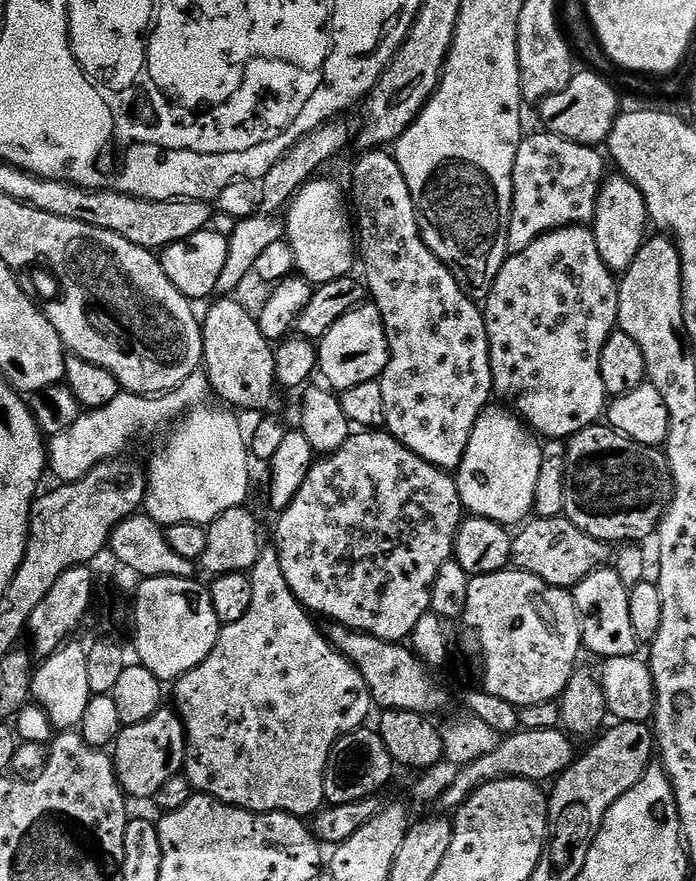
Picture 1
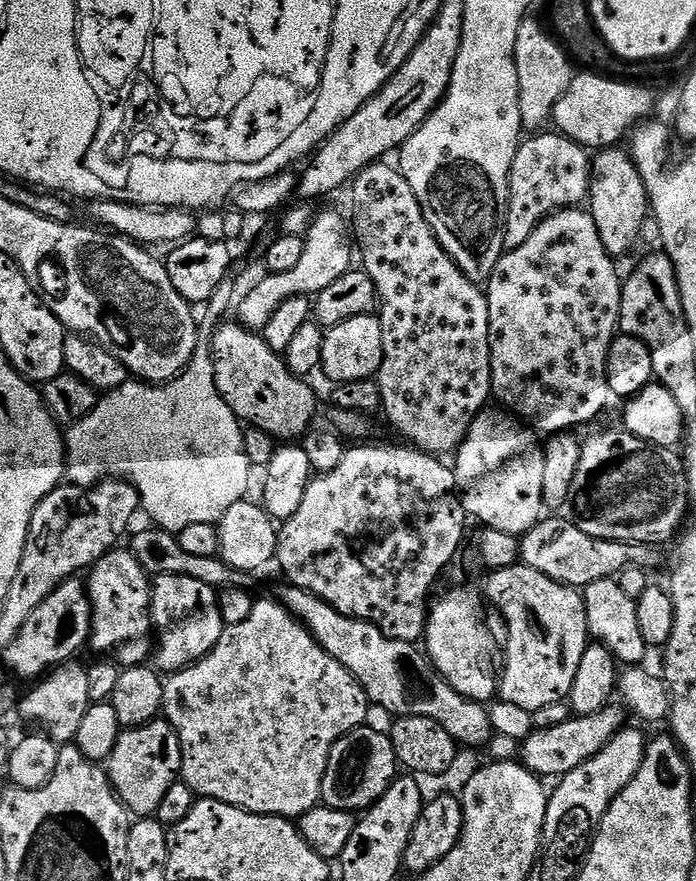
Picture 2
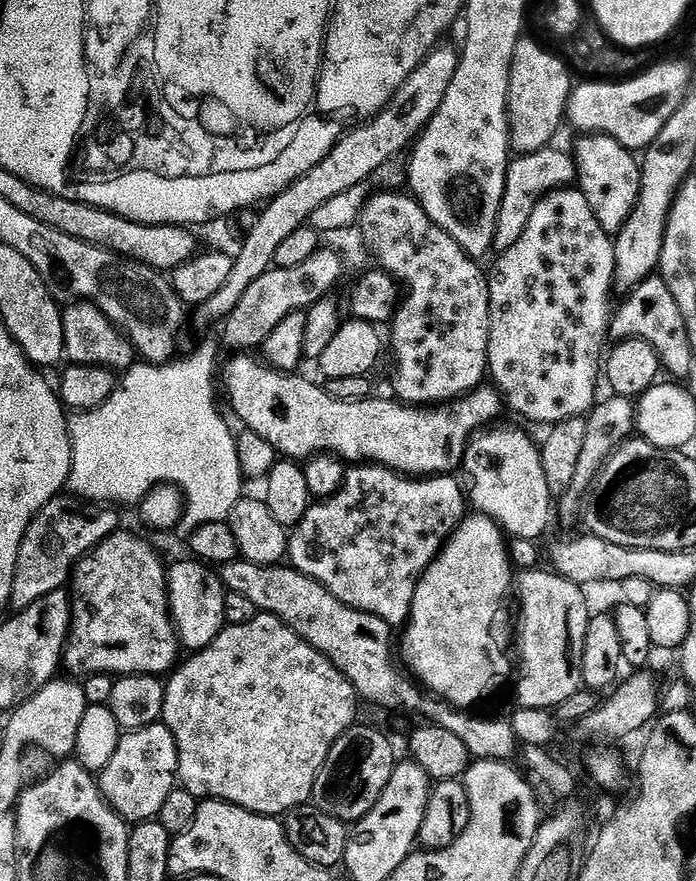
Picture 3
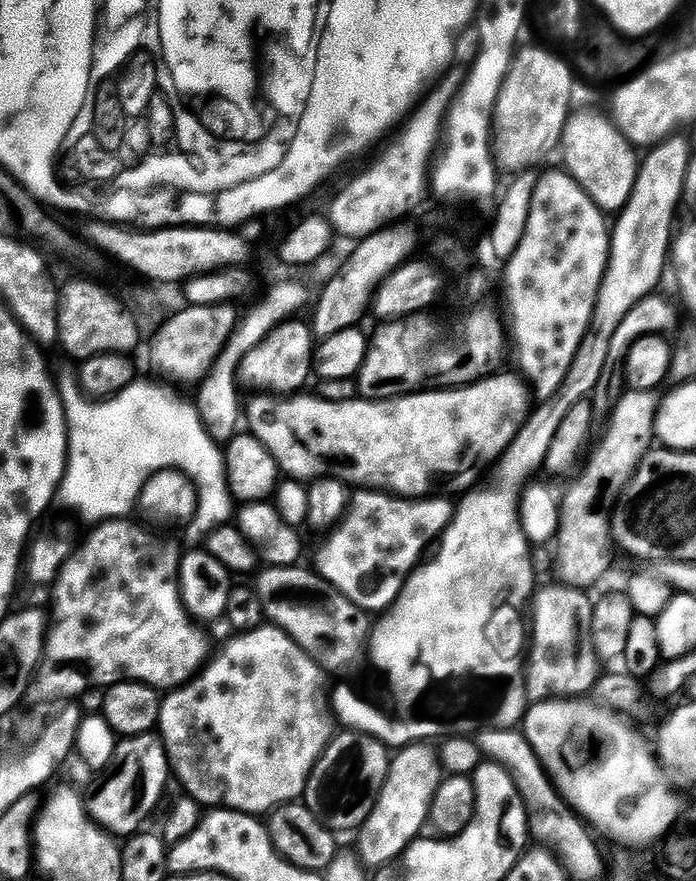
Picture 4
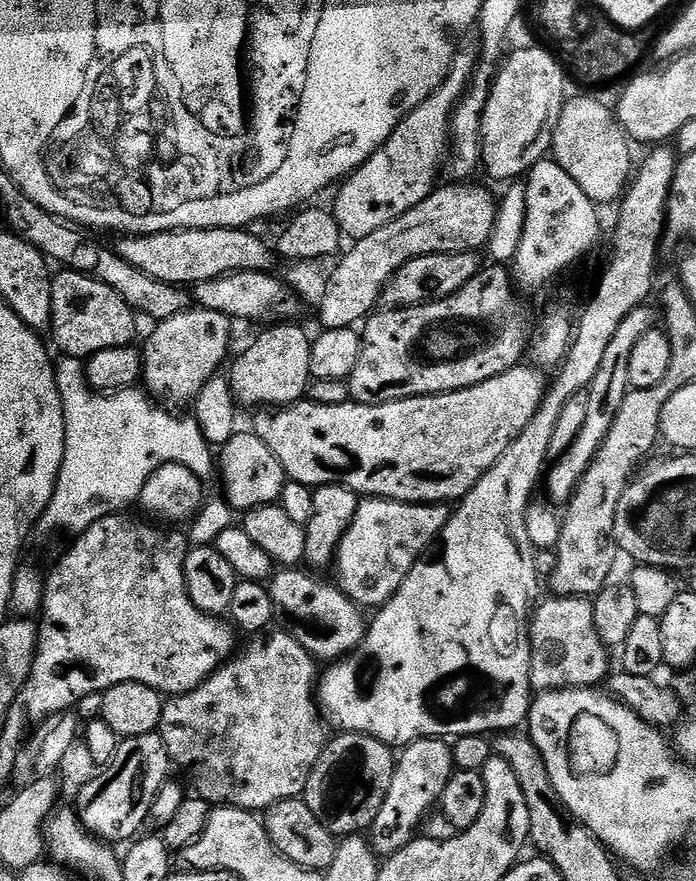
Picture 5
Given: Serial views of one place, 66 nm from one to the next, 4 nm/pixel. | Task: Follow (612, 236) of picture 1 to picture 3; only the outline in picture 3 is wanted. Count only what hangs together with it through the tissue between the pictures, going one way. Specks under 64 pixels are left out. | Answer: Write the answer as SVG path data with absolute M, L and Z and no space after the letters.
M584 134L579 139L580 141L576 144L576 152L574 151L574 176L577 181L580 179L578 190L586 198L586 202L590 202L590 210L594 210L602 230L606 230L609 234L618 233L624 229L624 223L630 218L640 197L641 165L638 163L637 157L636 160L632 157L635 155L630 149L622 146L614 138L599 134Z

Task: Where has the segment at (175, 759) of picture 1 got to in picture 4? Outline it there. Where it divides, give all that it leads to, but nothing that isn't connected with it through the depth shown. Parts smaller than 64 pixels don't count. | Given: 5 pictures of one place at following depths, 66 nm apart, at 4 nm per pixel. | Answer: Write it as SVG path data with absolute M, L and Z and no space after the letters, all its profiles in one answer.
M159 735L129 736L121 739L116 745L114 758L103 769L104 781L96 788L92 800L90 796L90 811L97 821L109 832L120 838L127 838L143 829L148 820L148 815L156 808L156 803L164 796L164 787L170 780L170 765L168 763L168 751L164 749L164 741Z

